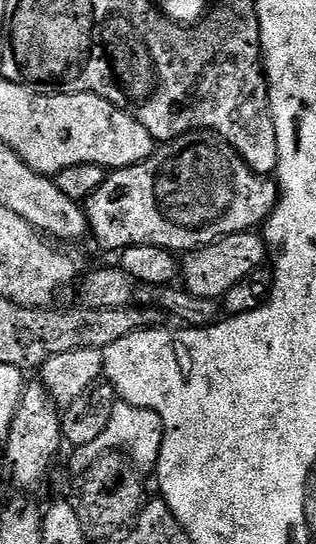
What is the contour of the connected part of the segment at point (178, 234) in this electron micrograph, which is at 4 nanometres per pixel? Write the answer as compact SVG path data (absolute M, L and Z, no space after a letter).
M199 131L159 144L147 161L113 170L84 208L89 232L102 249L121 251L133 245L155 245L185 255L222 237L257 230L278 205L279 192L277 180L256 175L217 133Z

